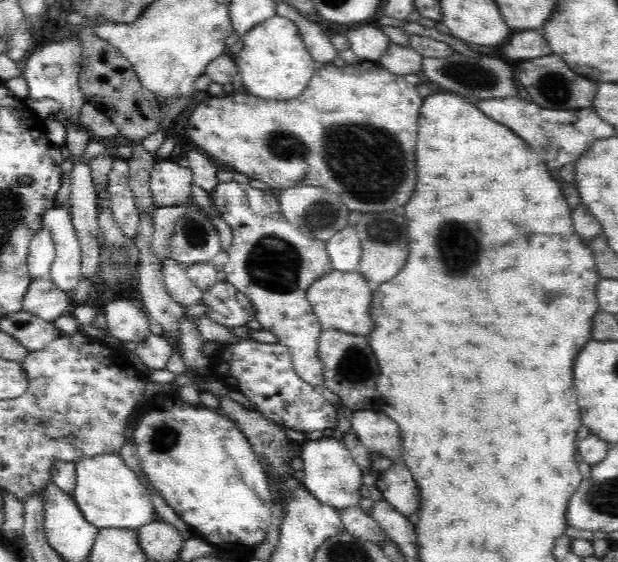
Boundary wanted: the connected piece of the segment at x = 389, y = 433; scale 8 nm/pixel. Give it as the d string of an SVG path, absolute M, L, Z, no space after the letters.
M370 409L355 411L351 419L351 432L359 441L382 458L393 460L400 456L400 430L396 422L382 412Z

